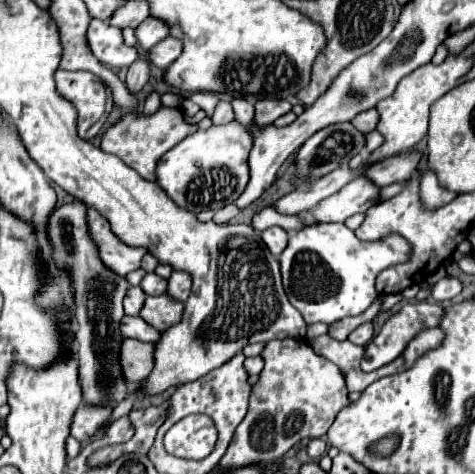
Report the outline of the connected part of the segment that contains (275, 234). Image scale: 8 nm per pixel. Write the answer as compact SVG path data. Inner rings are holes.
M270 227L270 229L264 229L260 235L262 235L264 243L268 245L268 249L272 251L272 255L280 257L280 253L284 251L284 247L288 243L288 233L282 227Z

